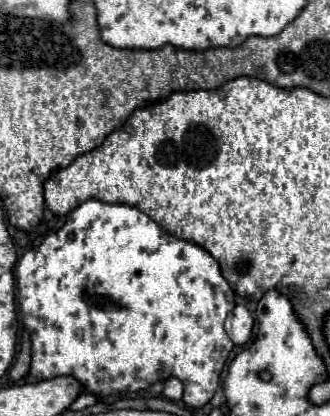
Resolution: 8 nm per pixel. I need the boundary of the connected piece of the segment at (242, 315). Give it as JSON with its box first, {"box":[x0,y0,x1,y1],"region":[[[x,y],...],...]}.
{"box":[224,305,254,345],"region":[[[236,305],[236,309],[227,317],[224,327],[234,345],[244,345],[252,335],[252,325],[254,319],[250,311],[244,305]]]}

